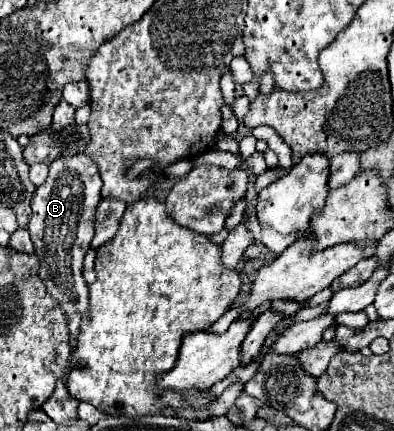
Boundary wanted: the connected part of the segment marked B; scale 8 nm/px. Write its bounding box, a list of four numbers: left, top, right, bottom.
[28,154,102,346]

